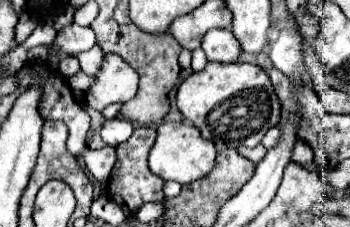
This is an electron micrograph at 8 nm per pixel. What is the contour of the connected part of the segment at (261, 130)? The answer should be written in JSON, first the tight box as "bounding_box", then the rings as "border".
{"bounding_box":[176,30,282,150],"border":[[[208,30],[202,40],[202,48],[210,62],[204,70],[192,72],[180,84],[176,94],[178,110],[202,132],[204,138],[212,140],[218,150],[236,148],[248,140],[250,146],[256,146],[268,132],[268,128],[278,126],[280,122],[282,106],[270,84],[268,74],[256,64],[236,62],[242,48],[232,30]]]}

